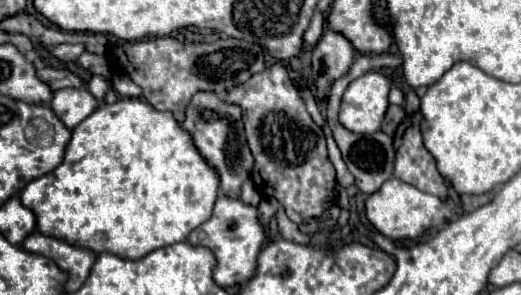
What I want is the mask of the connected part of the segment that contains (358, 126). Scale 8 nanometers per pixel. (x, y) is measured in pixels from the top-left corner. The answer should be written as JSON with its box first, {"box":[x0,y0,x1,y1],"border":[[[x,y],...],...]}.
{"box":[340,72,390,134],"border":[[[366,72],[352,80],[342,96],[340,124],[358,134],[378,132],[388,110],[388,90],[390,80],[380,72]]]}

